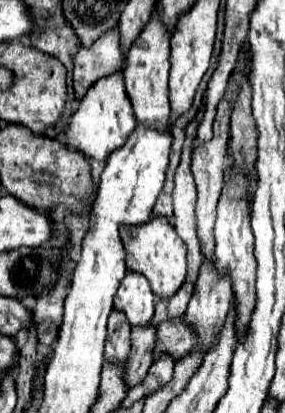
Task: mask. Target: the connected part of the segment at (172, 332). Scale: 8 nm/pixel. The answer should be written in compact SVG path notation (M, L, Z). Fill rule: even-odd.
M182 319L178 321L164 321L156 331L156 345L154 345L154 359L162 355L170 355L176 363L186 353L192 351L194 341L190 341L190 333L182 329Z

